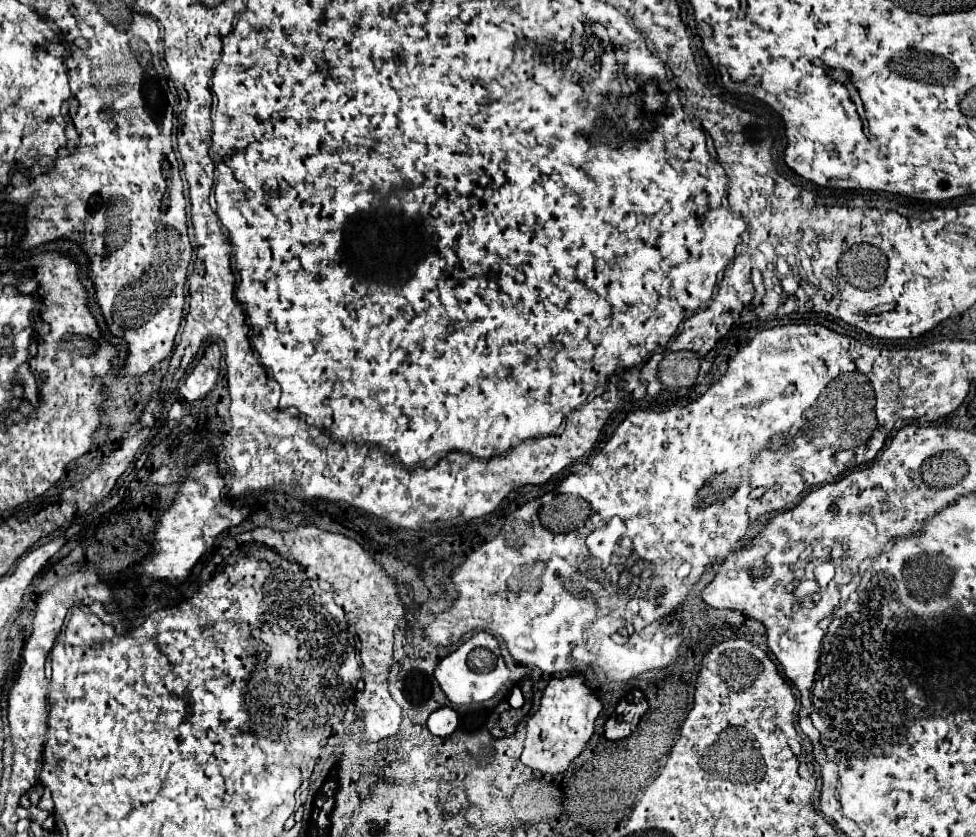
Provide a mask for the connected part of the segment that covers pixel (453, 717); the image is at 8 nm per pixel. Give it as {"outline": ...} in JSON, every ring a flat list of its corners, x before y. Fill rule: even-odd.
{"outline":[[448,706,440,708,430,714,426,726,434,736,450,736,458,726,458,714,456,714,456,710,452,710]]}

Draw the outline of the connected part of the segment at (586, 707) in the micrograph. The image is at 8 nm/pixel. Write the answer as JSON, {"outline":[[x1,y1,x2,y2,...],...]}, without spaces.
{"outline":[[582,676,554,678,544,690,540,710,526,724,526,742,522,752,522,764,544,772,562,774,568,770,570,762,584,752,588,740,594,734,594,722,602,712,602,702,586,688]]}

